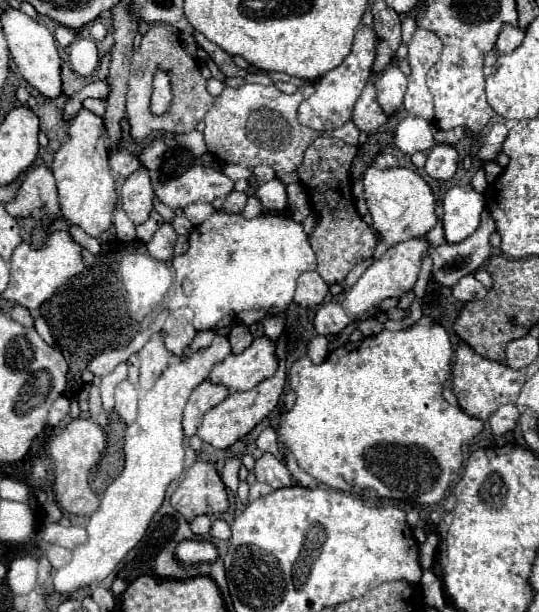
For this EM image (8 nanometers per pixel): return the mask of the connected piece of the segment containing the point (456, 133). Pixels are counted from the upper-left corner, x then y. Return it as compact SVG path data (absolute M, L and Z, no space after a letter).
M431 123L431 129L433 129L433 135L435 135L435 141L443 143L443 145L455 145L467 131L465 127L457 127L453 131L439 131L433 123Z

